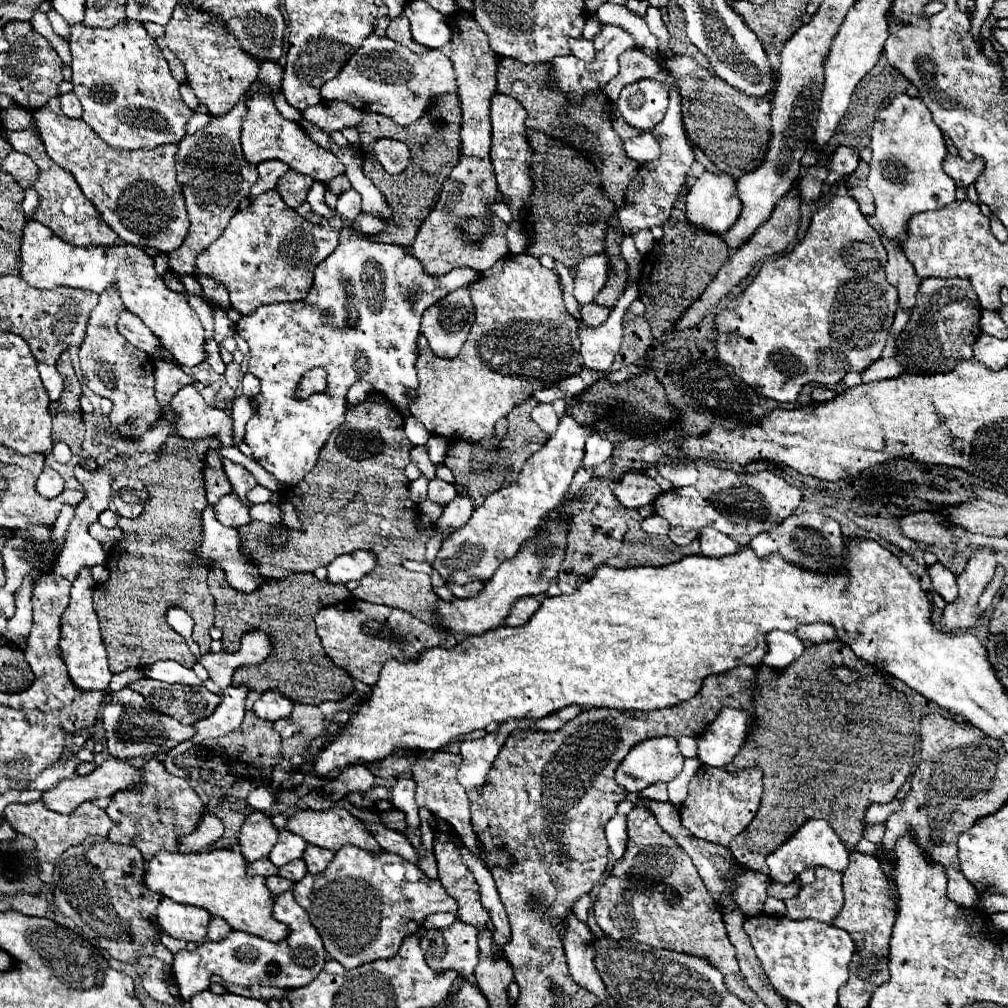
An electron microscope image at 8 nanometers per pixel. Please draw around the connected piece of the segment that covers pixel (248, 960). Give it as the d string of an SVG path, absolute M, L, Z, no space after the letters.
M287 892L275 898L273 916L289 926L289 936L283 942L275 944L259 936L233 930L221 942L207 940L199 944L195 952L187 952L186 949L177 952L173 972L179 982L179 994L183 996L183 1000L189 1000L199 990L207 990L211 984L211 974L217 974L225 982L237 984L237 986L261 984L261 986L277 986L285 990L307 986L321 972L325 958L327 958L321 936L311 924L309 914L295 902L293 892Z

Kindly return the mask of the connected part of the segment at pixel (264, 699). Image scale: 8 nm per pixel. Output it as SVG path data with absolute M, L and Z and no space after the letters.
M267 690L253 704L253 710L259 718L275 722L275 720L281 720L281 718L289 718L289 714L293 710L293 702L287 696L279 694L277 690Z

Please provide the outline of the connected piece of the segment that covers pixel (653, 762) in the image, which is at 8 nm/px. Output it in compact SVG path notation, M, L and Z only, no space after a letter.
M663 736L663 738L647 738L643 742L637 742L627 758L623 758L623 762L617 768L615 780L619 782L619 786L623 786L627 792L641 792L643 788L655 784L655 782L671 782L673 778L677 778L683 770L683 754L677 748L677 740L671 736Z

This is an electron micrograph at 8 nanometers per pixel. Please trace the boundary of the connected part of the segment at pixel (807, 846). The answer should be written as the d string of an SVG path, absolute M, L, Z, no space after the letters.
M811 818L807 820L785 844L781 844L775 852L767 856L767 866L769 866L769 876L771 880L795 880L803 868L817 868L817 866L827 866L831 870L843 872L847 868L847 858L849 850L841 842L841 838L833 832L829 822L825 818Z

